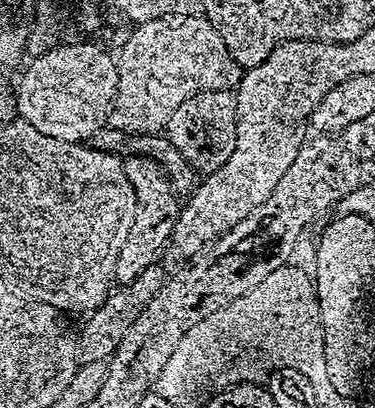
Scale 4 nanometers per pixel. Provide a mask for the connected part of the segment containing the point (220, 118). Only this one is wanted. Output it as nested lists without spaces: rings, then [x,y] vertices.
[[[203,89],[178,102],[164,124],[164,134],[186,159],[187,164],[206,163],[213,155],[221,156],[231,146],[236,125],[234,91]]]

